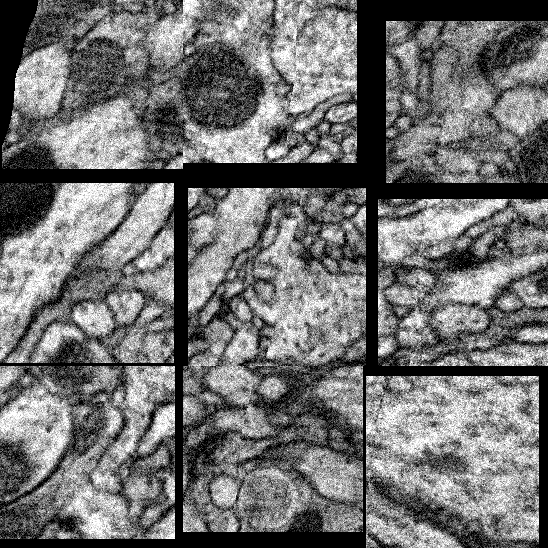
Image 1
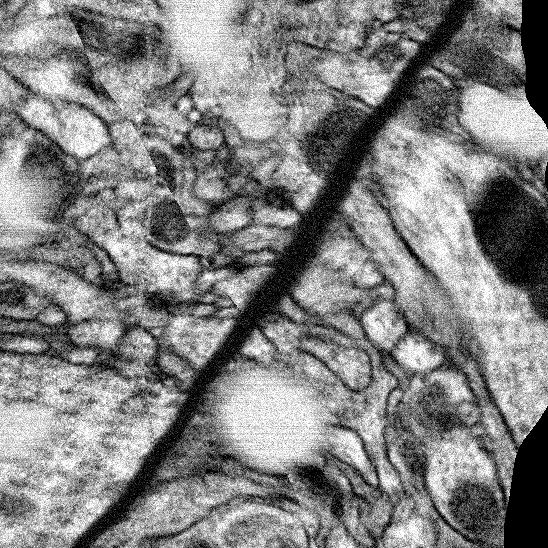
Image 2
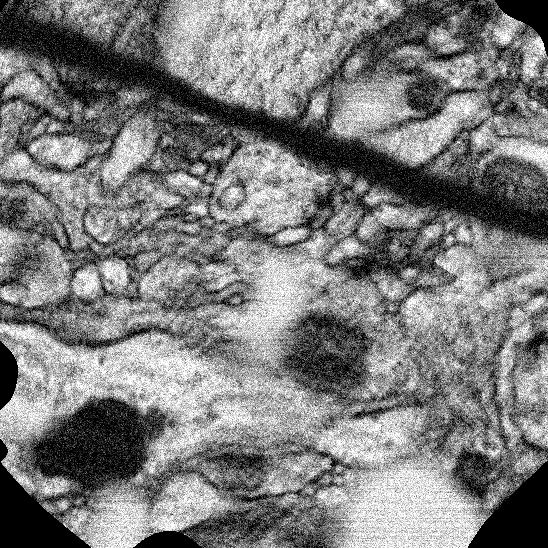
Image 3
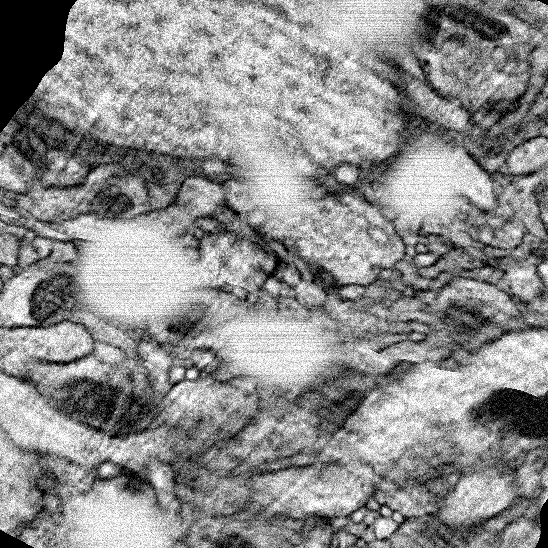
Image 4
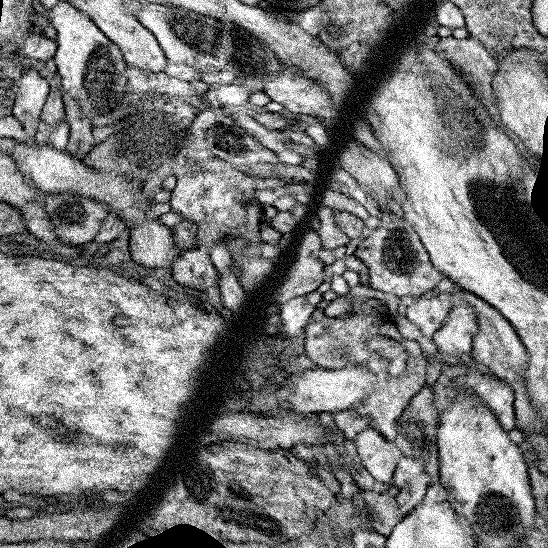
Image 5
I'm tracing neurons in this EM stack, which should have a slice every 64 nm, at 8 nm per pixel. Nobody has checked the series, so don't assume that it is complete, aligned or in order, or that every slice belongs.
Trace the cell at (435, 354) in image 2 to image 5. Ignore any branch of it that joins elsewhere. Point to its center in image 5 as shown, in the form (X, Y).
(455, 337)

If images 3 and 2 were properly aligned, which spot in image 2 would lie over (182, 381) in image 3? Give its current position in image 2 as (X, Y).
(410, 180)

